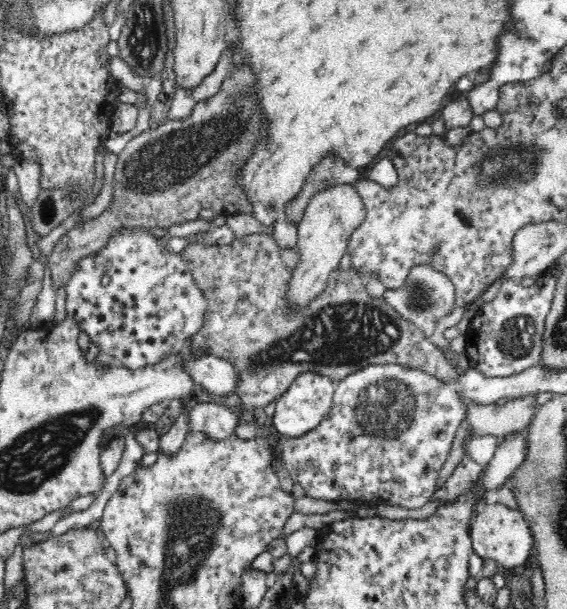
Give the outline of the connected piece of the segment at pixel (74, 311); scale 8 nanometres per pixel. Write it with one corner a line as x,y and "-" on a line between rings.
139,226
138,228
131,228
131,230
128,230
128,228
113,230
113,234
111,234
111,238
109,238
109,244
107,244
103,250
99,250
95,252
95,254
89,254
89,256
81,258
79,264
77,264
77,268
75,268
73,274
71,274
69,282
64,285
65,293
67,293
67,296
65,296
67,316
77,321
80,331
87,333
90,337
90,342
96,344
101,352
113,356
114,364
123,365
123,367
133,370
143,369
144,366
147,365
156,365
158,362
163,361
165,357
183,352
186,346
185,341
188,341
189,337
195,336
197,332
201,332
205,311
206,308
209,307
202,290
199,290
199,287
196,285
196,280
193,280
192,270
188,262
184,260
184,254
182,254
182,252
175,252
175,254
168,252
168,250
166,250
166,244
160,245
158,243
160,238
155,239
151,233
148,233
151,229
152,228

